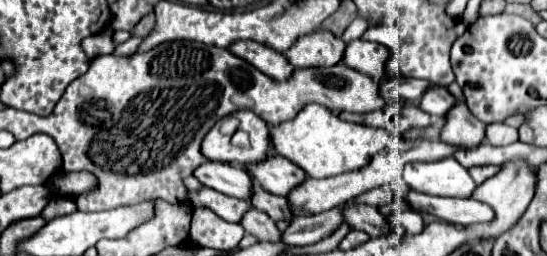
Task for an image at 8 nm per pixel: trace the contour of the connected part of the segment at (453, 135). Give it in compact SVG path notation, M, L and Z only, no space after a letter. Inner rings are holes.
M457 101L453 109L445 115L445 129L441 131L441 141L449 145L475 147L485 139L485 125L477 121L463 101Z

